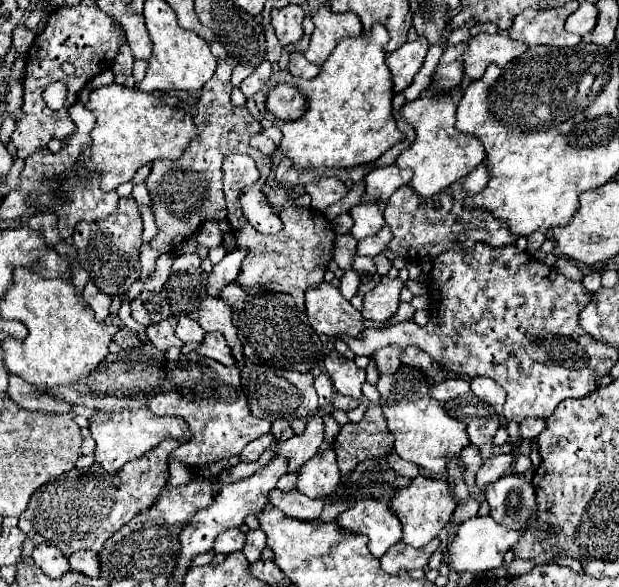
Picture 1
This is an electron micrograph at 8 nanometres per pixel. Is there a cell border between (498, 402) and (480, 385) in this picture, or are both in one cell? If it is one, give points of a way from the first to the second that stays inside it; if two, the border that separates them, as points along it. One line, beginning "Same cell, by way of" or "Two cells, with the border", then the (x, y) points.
Same cell, by way of (490, 392)

